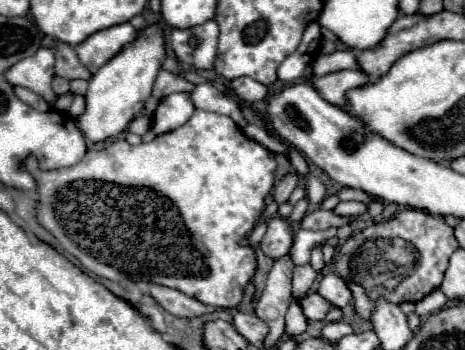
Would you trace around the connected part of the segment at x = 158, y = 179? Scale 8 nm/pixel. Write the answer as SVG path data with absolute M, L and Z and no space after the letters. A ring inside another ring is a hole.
M195 110L181 128L165 132L147 144L131 146L119 138L103 150L89 150L83 160L71 168L47 172L39 168L33 156L25 160L25 170L33 174L41 196L41 206L37 208L39 224L47 228L85 270L115 282L151 282L175 288L215 308L237 306L241 292L231 292L233 286L239 284L245 288L255 272L255 250L243 246L241 240L255 228L265 210L265 198L275 182L275 168L273 152L255 140L247 140L243 130L229 116L205 110Z

